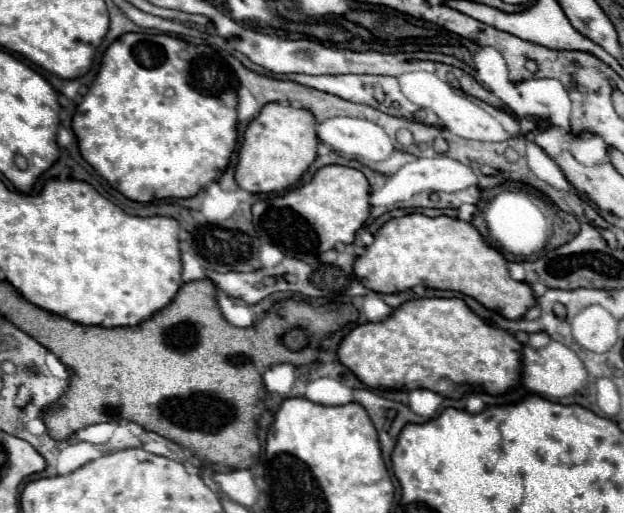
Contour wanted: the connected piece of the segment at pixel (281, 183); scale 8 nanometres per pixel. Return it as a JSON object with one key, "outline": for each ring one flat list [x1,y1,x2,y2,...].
{"outline":[[267,103,245,131,235,169,237,185,249,193,275,193,293,187,317,157,319,139,315,125,317,121,307,109]]}

